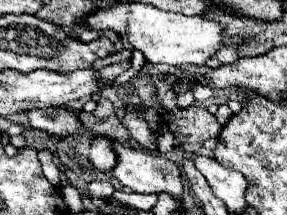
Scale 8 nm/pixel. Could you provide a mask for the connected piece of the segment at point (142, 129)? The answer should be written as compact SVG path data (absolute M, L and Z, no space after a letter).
M125 114L123 118L123 124L129 128L133 140L137 140L141 146L145 146L149 152L157 152L157 144L155 144L155 136L151 134L149 126L145 120L137 118L137 116L131 116L131 114Z

